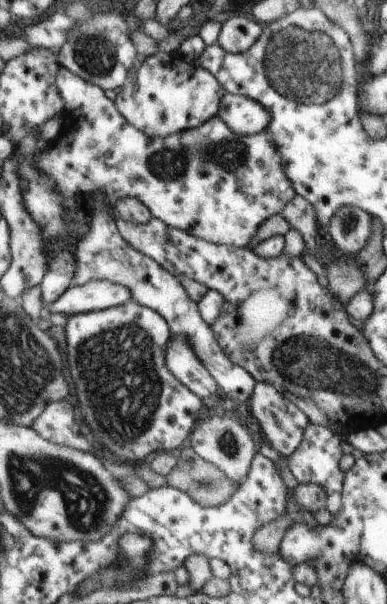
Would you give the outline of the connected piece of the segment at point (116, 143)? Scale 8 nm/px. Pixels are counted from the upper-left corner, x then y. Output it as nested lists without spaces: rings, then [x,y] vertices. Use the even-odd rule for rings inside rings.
[[[63,67],[59,70],[59,76],[57,82],[60,89],[60,94],[63,95],[65,102],[64,116],[66,116],[66,124],[61,135],[52,142],[47,144],[47,149],[40,152],[35,158],[35,166],[38,167],[48,179],[51,179],[52,183],[55,183],[59,193],[63,196],[63,202],[67,204],[67,218],[74,220],[74,224],[70,226],[75,236],[76,246],[80,240],[82,240],[91,231],[92,214],[94,209],[97,208],[95,203],[95,195],[101,193],[105,196],[105,202],[107,206],[112,208],[112,216],[116,219],[117,208],[116,204],[121,199],[125,199],[127,196],[140,199],[153,214],[154,217],[163,220],[166,225],[171,226],[175,229],[182,229],[188,232],[192,236],[209,240],[210,242],[219,245],[230,245],[231,247],[248,247],[255,238],[255,234],[259,232],[260,228],[270,221],[272,217],[282,214],[284,207],[288,205],[291,200],[297,195],[297,190],[293,185],[292,179],[287,175],[285,170],[285,160],[278,153],[279,150],[275,145],[275,142],[271,139],[271,134],[266,131],[255,134],[255,135],[239,135],[234,130],[230,129],[226,121],[220,116],[216,116],[207,120],[202,126],[195,129],[190,129],[181,133],[176,133],[167,137],[152,137],[147,135],[143,130],[137,129],[134,124],[128,122],[128,119],[120,112],[119,107],[115,103],[115,99],[110,100],[106,96],[106,92],[101,86],[96,83],[88,82],[88,79],[82,78],[80,75],[74,74],[71,70]],[[80,198],[85,198],[85,206],[88,208],[84,212],[81,208]]]

